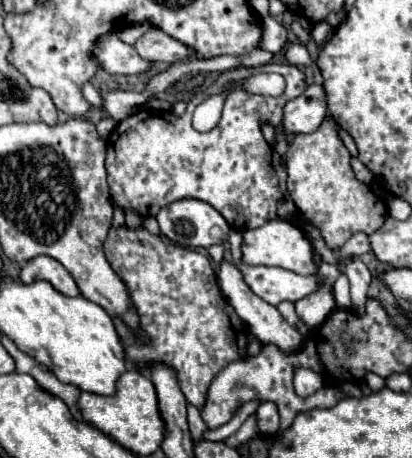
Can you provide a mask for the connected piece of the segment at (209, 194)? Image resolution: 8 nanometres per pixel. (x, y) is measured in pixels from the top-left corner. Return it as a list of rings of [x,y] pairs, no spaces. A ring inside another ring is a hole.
[[[268,63],[262,67],[238,67],[222,73],[210,87],[198,91],[188,101],[186,113],[180,117],[176,117],[172,111],[154,111],[150,107],[132,113],[128,119],[120,121],[108,137],[106,171],[112,191],[112,203],[122,209],[132,207],[138,215],[146,217],[156,215],[162,207],[178,199],[200,199],[210,203],[236,231],[262,227],[270,219],[294,223],[310,239],[310,243],[314,245],[314,253],[320,255],[324,263],[340,263],[346,257],[368,253],[370,241],[364,233],[352,235],[342,245],[342,249],[330,249],[324,243],[320,231],[316,231],[316,227],[312,227],[312,223],[308,223],[308,219],[304,219],[300,211],[296,211],[292,199],[288,199],[288,191],[284,187],[286,167],[282,165],[282,157],[262,137],[262,121],[274,123],[274,127],[278,127],[282,121],[284,103],[302,95],[304,89],[304,73],[294,65]],[[270,71],[280,73],[286,79],[286,91],[280,97],[252,95],[244,89],[236,89],[226,97],[222,119],[212,131],[200,133],[192,127],[192,111],[206,97],[218,93],[230,81]]]

